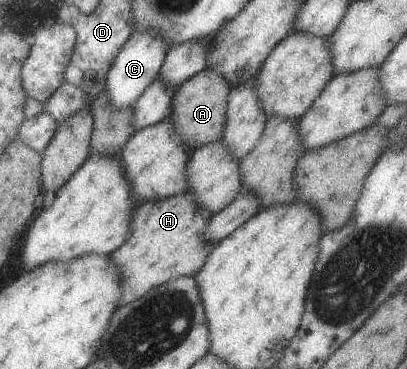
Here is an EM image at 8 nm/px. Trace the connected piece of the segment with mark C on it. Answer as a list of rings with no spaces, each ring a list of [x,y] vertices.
[[[151,31],[132,33],[132,37],[113,59],[111,69],[107,71],[105,91],[107,91],[109,103],[115,109],[133,106],[137,99],[145,93],[145,89],[158,78],[159,69],[165,61],[167,51],[169,51],[169,45],[163,41],[163,37],[159,33],[151,33]]]

